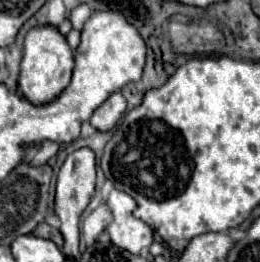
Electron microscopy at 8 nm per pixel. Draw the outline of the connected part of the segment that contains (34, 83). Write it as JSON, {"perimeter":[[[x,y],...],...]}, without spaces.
{"perimeter":[[[51,24],[35,26],[25,36],[25,48],[23,48],[23,60],[21,60],[21,92],[33,102],[33,104],[45,104],[51,102],[71,80],[73,72],[73,50],[67,44],[67,38],[53,28]]]}

